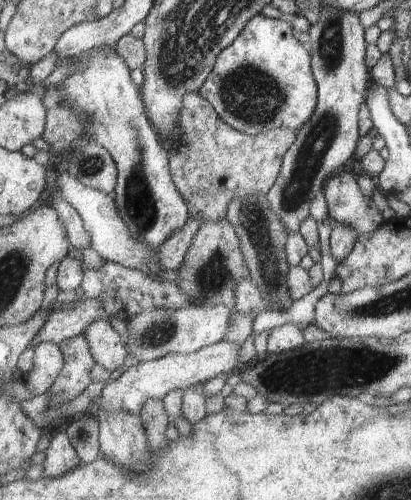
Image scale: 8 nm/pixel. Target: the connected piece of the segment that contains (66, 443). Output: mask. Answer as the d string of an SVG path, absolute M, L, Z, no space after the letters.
M66 431L58 433L50 440L50 446L45 450L44 477L61 477L79 467L82 460L73 446L72 439Z

